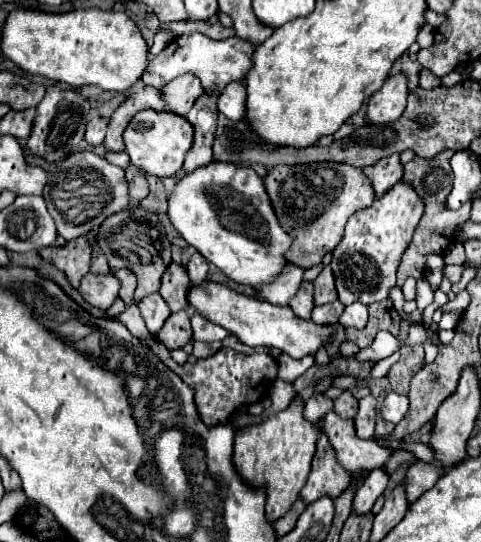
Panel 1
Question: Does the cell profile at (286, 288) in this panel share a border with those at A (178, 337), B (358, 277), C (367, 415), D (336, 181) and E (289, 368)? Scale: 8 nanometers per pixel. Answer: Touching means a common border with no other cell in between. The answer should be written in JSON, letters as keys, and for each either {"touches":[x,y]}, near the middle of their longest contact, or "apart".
{"A":"apart","B":"apart","C":"apart","D":{"touches":[297,265]},"E":"apart"}

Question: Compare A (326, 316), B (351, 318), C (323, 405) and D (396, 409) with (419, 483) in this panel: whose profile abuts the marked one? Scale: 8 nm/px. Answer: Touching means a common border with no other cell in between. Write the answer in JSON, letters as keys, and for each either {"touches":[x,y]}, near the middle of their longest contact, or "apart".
{"A":"apart","B":"apart","C":"apart","D":"apart"}

